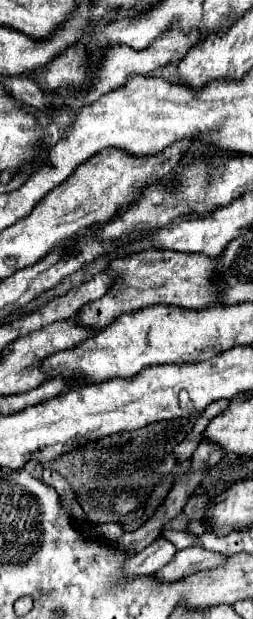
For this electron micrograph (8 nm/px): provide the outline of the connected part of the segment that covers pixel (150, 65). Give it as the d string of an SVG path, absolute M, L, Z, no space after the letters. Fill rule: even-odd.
M172 27L172 31L166 31L164 35L160 35L160 39L154 39L154 43L150 43L142 51L136 51L136 49L130 49L124 45L112 47L112 51L108 51L108 55L104 55L104 65L100 63L100 71L96 71L96 75L98 75L96 83L92 85L92 91L88 95L84 95L84 99L88 103L94 103L96 99L100 99L100 95L106 95L108 91L112 91L112 87L124 87L124 83L128 81L128 75L148 75L160 67L178 63L198 41L200 41L200 35L184 35L184 31L180 31L180 27Z

